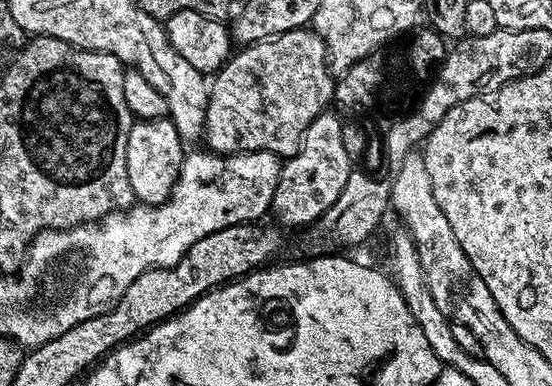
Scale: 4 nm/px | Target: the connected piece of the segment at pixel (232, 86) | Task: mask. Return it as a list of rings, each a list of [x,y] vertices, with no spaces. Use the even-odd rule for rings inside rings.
[[[304,27],[257,40],[238,51],[218,69],[210,84],[205,147],[224,156],[236,152],[274,152],[279,158],[289,158],[302,144],[308,126],[334,98],[336,80],[326,69],[328,57],[324,42],[313,30]]]

